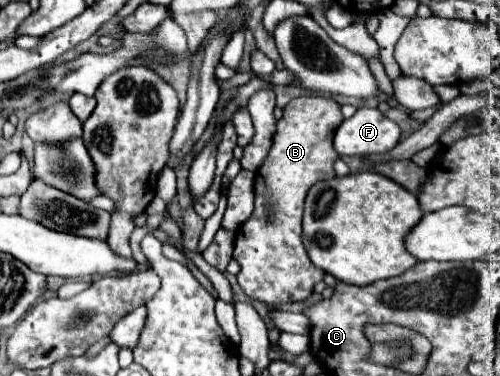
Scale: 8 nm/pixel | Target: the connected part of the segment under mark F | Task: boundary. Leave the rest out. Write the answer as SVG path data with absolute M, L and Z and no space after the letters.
M360 107L354 117L344 119L334 135L334 149L340 155L368 155L392 149L400 139L400 127L378 109Z

